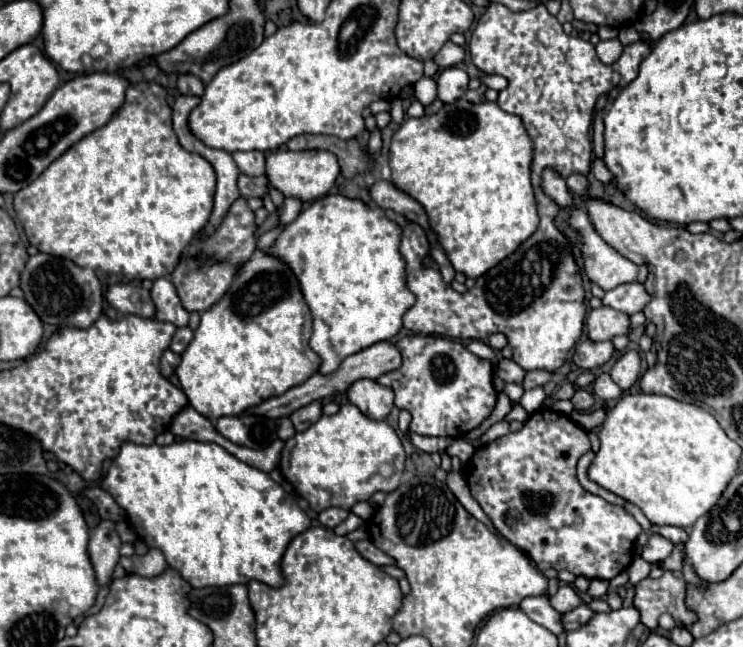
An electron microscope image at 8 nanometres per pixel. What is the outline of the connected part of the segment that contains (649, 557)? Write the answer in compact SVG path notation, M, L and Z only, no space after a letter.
M650 534L650 540L648 540L648 544L644 546L644 550L642 550L642 558L644 558L646 562L654 564L654 562L664 560L664 558L672 552L672 548L674 548L674 546L670 544L670 540L666 540L666 538L658 536L658 534Z

